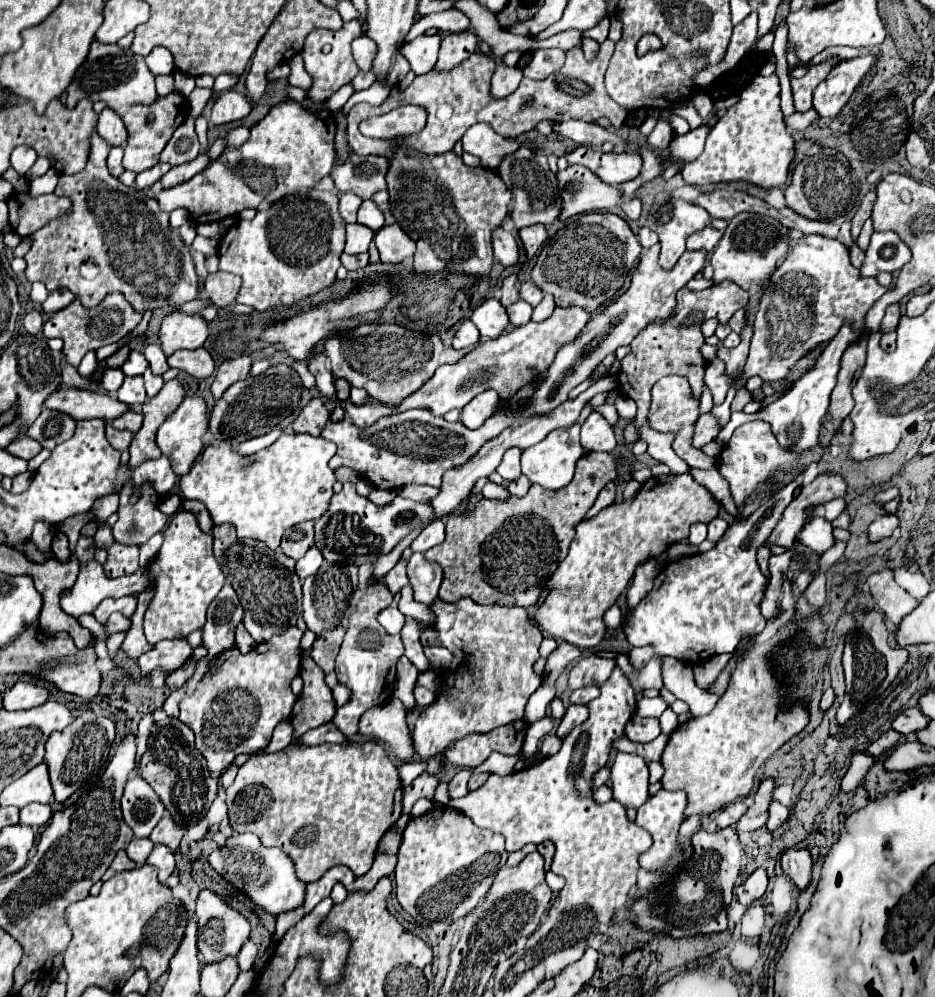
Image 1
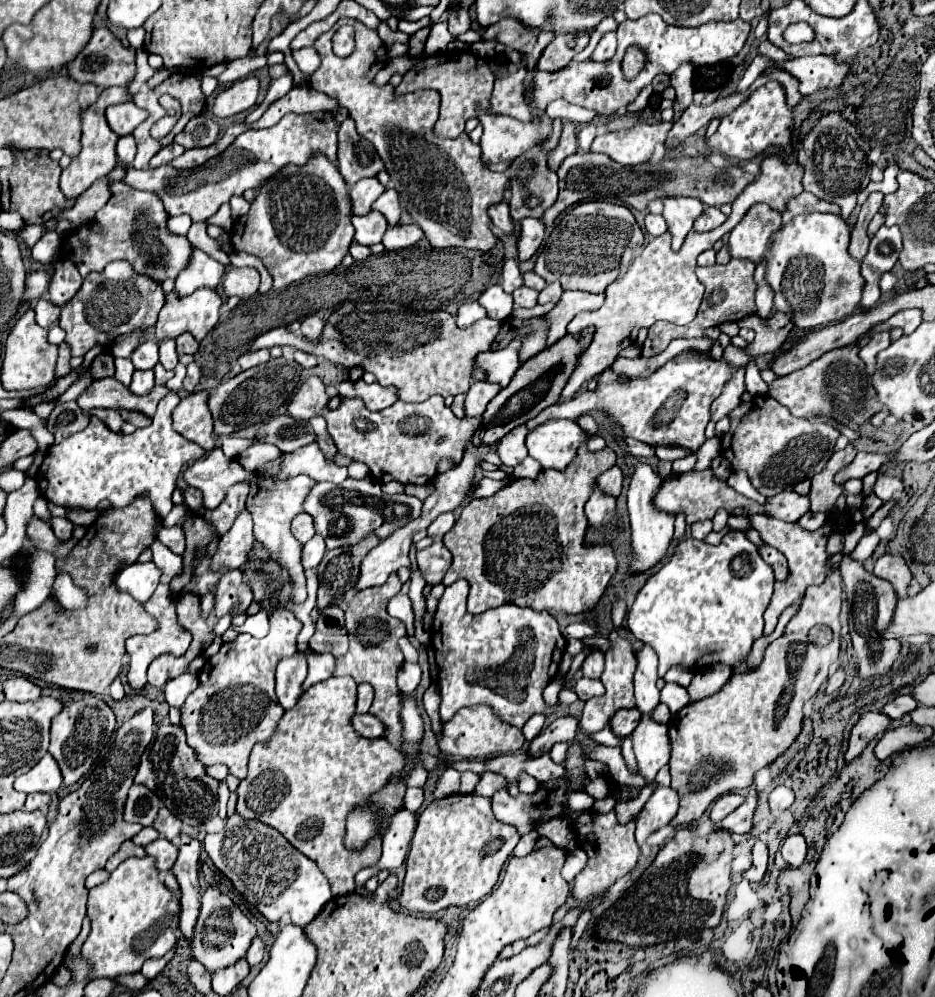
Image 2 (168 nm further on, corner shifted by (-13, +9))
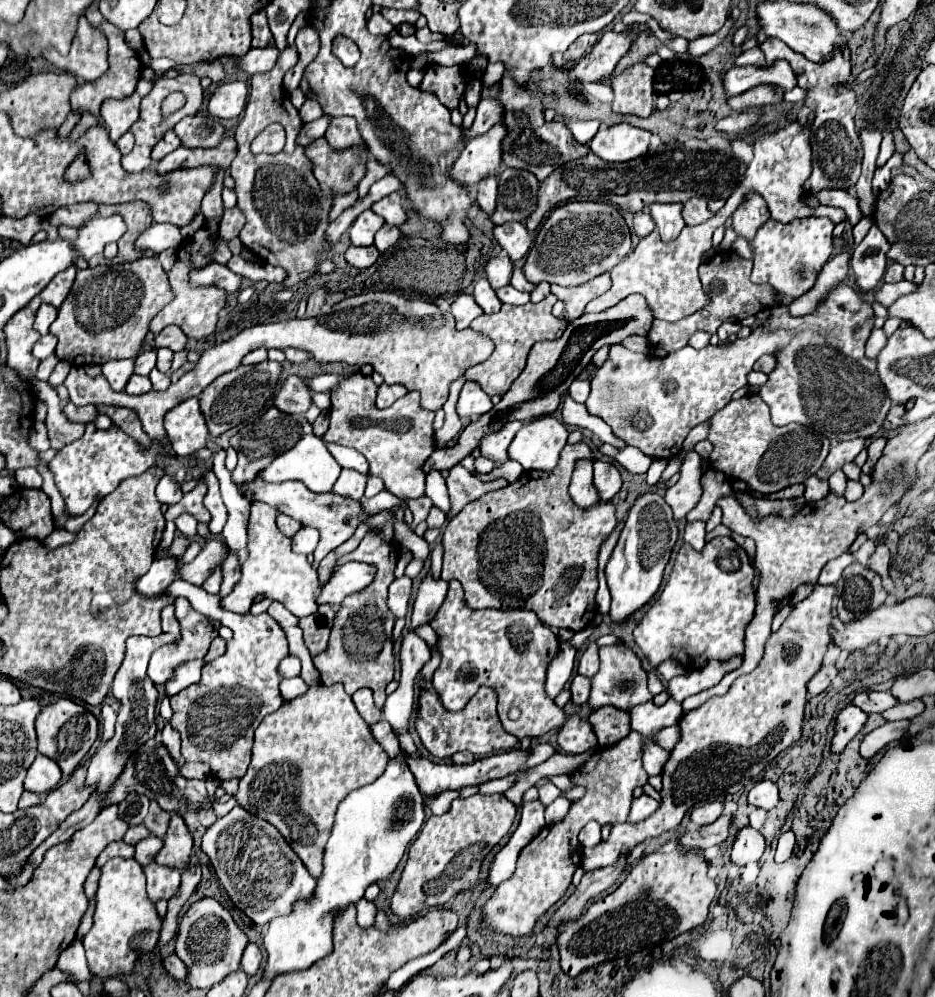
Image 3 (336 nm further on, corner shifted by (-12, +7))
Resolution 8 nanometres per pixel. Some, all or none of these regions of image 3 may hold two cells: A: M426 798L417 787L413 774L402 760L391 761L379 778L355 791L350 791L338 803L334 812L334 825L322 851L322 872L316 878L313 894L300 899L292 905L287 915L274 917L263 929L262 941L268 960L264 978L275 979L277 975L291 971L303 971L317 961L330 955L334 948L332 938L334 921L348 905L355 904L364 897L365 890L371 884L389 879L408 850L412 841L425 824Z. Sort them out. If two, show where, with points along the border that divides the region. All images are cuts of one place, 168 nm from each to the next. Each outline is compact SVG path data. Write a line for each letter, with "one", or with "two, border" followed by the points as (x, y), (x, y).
A: one

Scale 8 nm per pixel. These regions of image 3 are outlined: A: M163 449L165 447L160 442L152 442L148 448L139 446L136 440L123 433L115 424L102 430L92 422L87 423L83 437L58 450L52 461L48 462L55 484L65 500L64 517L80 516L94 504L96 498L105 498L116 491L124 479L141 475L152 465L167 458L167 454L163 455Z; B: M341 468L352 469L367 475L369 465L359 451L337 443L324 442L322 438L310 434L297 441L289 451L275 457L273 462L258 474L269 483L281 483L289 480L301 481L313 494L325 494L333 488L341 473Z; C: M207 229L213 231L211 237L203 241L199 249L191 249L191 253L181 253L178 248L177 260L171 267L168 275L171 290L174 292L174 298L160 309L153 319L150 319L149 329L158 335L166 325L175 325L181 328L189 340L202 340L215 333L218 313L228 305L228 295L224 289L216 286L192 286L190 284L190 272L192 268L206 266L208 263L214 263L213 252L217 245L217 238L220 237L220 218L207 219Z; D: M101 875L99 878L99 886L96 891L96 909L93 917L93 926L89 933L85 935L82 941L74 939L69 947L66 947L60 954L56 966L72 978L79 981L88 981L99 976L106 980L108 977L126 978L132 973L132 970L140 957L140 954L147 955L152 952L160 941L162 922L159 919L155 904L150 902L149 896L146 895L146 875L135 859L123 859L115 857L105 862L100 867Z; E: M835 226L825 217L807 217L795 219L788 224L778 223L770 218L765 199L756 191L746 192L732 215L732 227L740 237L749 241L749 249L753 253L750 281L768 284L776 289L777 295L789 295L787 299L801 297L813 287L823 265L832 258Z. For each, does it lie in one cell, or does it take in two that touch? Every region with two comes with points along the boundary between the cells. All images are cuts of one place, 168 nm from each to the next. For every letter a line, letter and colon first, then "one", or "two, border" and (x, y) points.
A: one
B: two, border (326, 442), (326, 448), (341, 467)
C: one
D: two, border (82, 941), (87, 966), (93, 976)
E: two, border (769, 217), (758, 228), (748, 240)

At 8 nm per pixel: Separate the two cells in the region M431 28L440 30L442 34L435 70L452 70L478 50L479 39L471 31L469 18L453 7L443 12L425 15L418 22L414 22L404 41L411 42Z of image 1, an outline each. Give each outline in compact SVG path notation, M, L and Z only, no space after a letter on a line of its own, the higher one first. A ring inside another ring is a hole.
M451 7L443 12L436 12L425 15L418 22L414 22L412 29L409 30L405 42L411 42L414 38L424 35L427 30L440 30L444 33L459 33L471 29L469 18L460 10Z
M468 29L459 33L442 34L435 70L449 71L468 60L478 50L478 36Z

